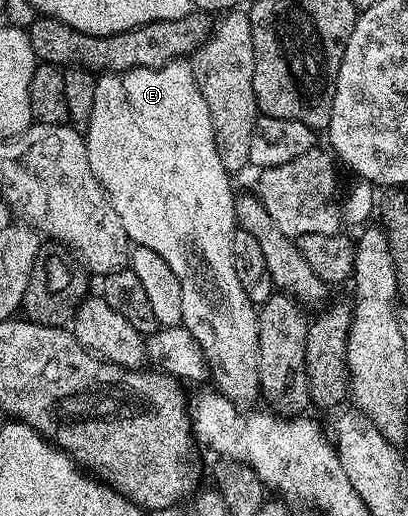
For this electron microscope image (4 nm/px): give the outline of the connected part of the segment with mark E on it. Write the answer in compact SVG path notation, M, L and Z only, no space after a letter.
M175 61L166 63L162 67L137 67L131 71L121 73L102 73L97 76L95 85L95 100L92 106L91 119L85 123L84 138L88 149L88 165L92 165L92 173L100 181L100 185L106 191L106 198L120 213L120 221L124 221L124 229L128 233L131 244L147 247L154 253L160 253L176 277L180 281L182 290L182 321L181 326L196 337L200 349L206 358L207 368L212 372L217 390L227 395L233 403L246 405L260 395L262 381L260 379L260 325L258 324L259 308L249 291L240 281L236 273L236 261L234 260L234 232L236 220L234 218L234 196L235 188L230 188L231 172L224 169L220 161L220 153L216 149L216 137L212 125L212 113L208 113L208 101L204 101L204 93L196 85L193 66L186 61Z

